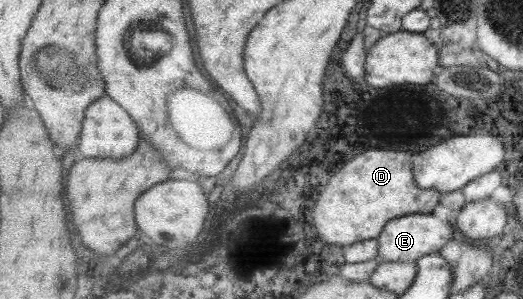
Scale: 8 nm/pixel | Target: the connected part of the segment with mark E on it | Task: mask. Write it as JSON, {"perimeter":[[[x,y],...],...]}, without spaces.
{"perimeter":[[[416,213],[388,221],[382,235],[378,238],[380,241],[378,260],[380,262],[416,263],[428,254],[441,253],[444,246],[452,241],[452,234],[454,234],[454,228],[450,226],[450,222],[440,220],[433,214]]]}

